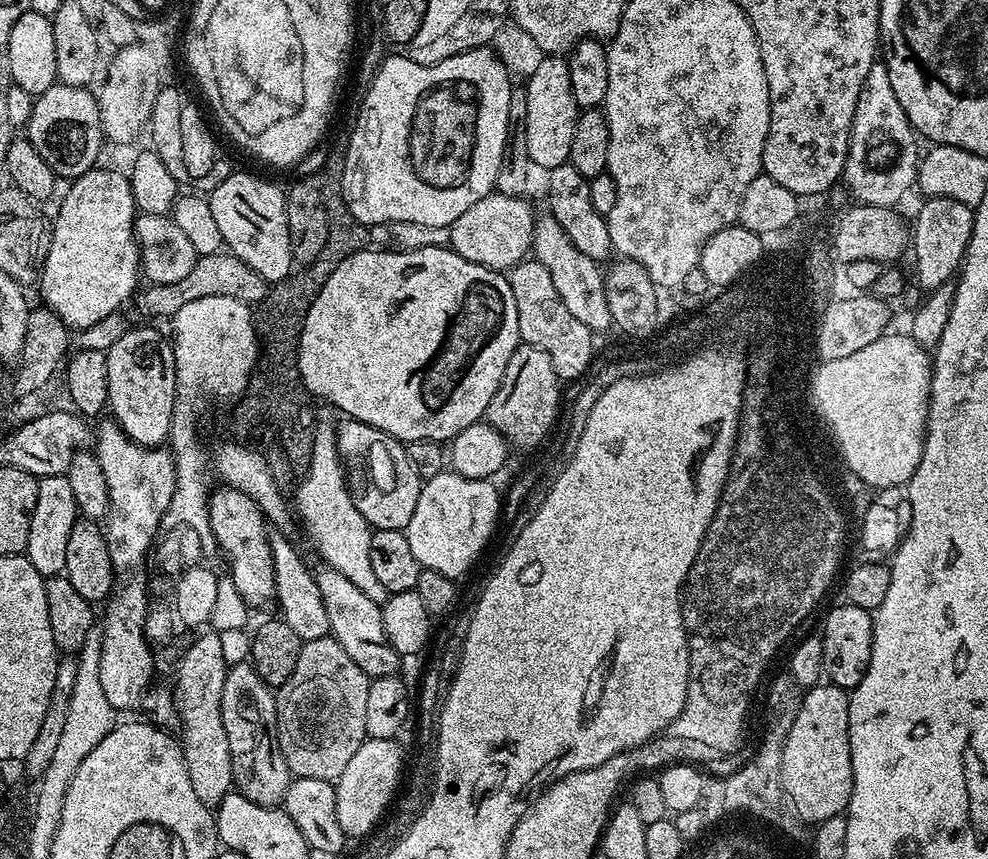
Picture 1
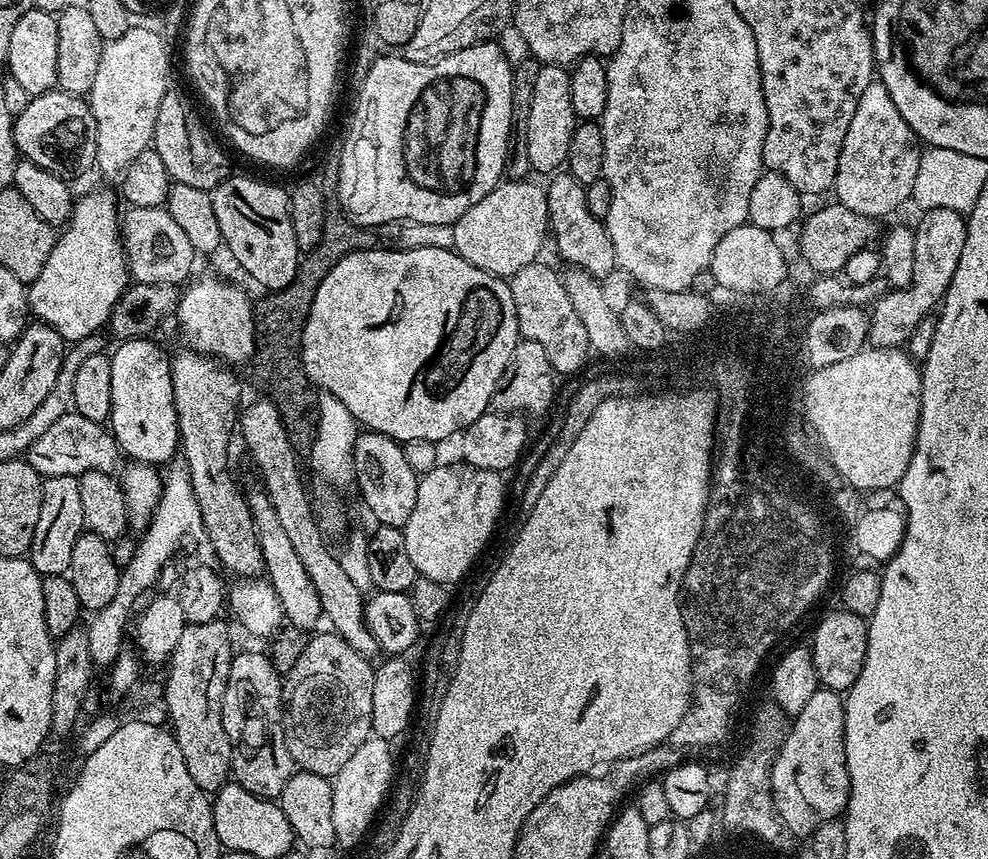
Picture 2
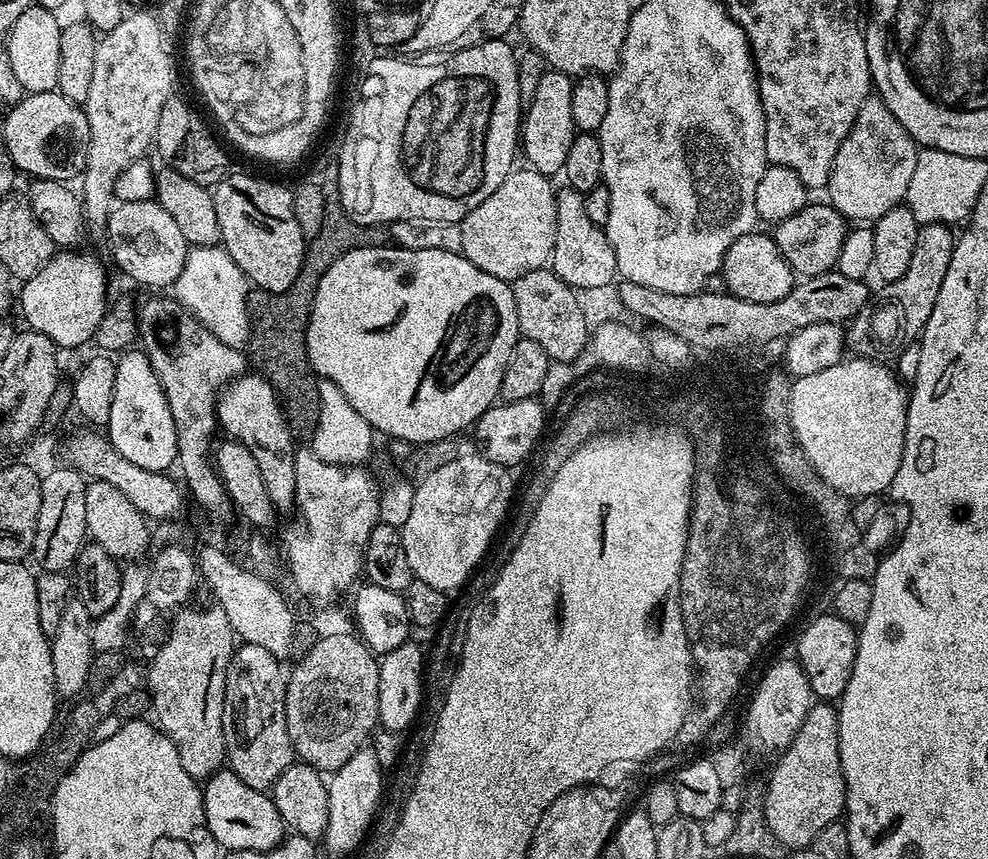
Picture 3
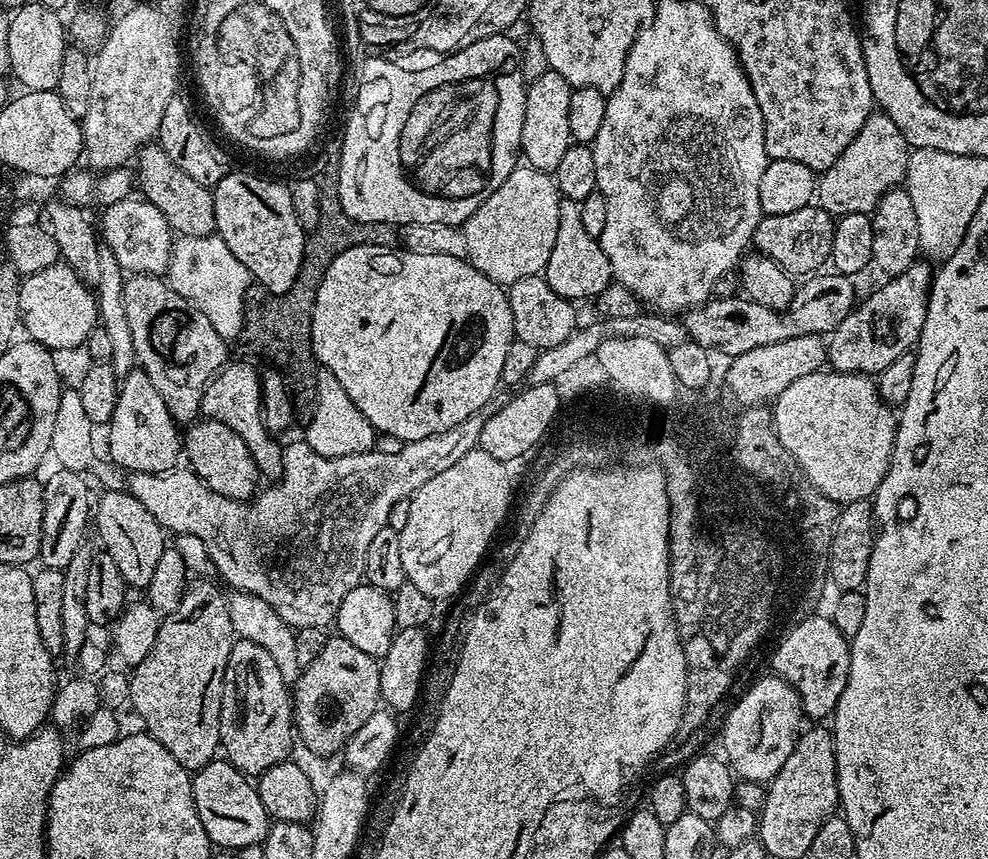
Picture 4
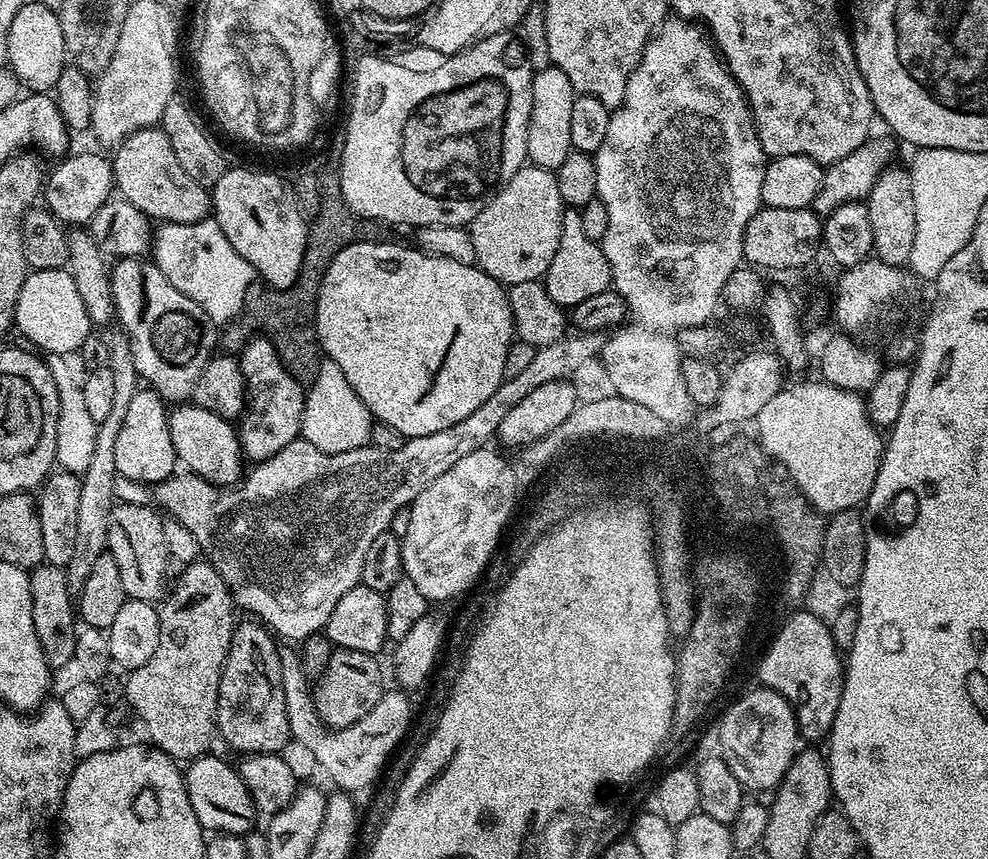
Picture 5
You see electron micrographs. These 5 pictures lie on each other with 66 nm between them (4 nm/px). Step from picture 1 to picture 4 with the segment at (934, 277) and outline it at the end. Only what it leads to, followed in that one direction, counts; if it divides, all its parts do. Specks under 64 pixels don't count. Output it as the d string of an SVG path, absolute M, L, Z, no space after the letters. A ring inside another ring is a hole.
M931 263L911 264L901 276L885 279L877 292L861 299L857 307L827 337L827 363L838 372L858 372L875 377L894 358L909 351L920 339L920 331L926 322L928 291L932 288L934 268Z

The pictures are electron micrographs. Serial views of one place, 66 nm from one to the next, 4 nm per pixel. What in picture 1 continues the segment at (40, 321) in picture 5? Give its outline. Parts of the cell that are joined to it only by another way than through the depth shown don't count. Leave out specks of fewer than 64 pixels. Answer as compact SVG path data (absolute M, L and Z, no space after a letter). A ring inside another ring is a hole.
M103 166L76 177L67 187L56 221L53 219L50 224L49 253L38 289L44 295L43 303L62 318L68 329L81 330L111 312L121 311L137 291L136 283L142 280L135 229L138 209L131 179Z

